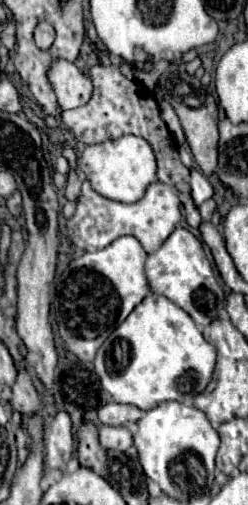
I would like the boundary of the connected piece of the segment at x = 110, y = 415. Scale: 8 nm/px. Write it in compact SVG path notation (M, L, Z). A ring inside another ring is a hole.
M105 404L103 408L99 408L99 420L101 424L107 426L131 426L135 424L139 418L143 416L143 412L135 406L127 406L127 404Z

